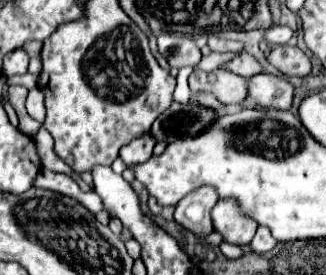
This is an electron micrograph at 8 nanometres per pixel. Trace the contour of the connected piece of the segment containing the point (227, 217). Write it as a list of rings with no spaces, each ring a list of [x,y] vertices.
[[[226,199],[214,205],[212,223],[214,223],[214,231],[220,233],[224,243],[230,245],[248,245],[258,229],[258,225],[252,223],[252,219],[244,219],[244,215],[236,211],[236,203]]]

